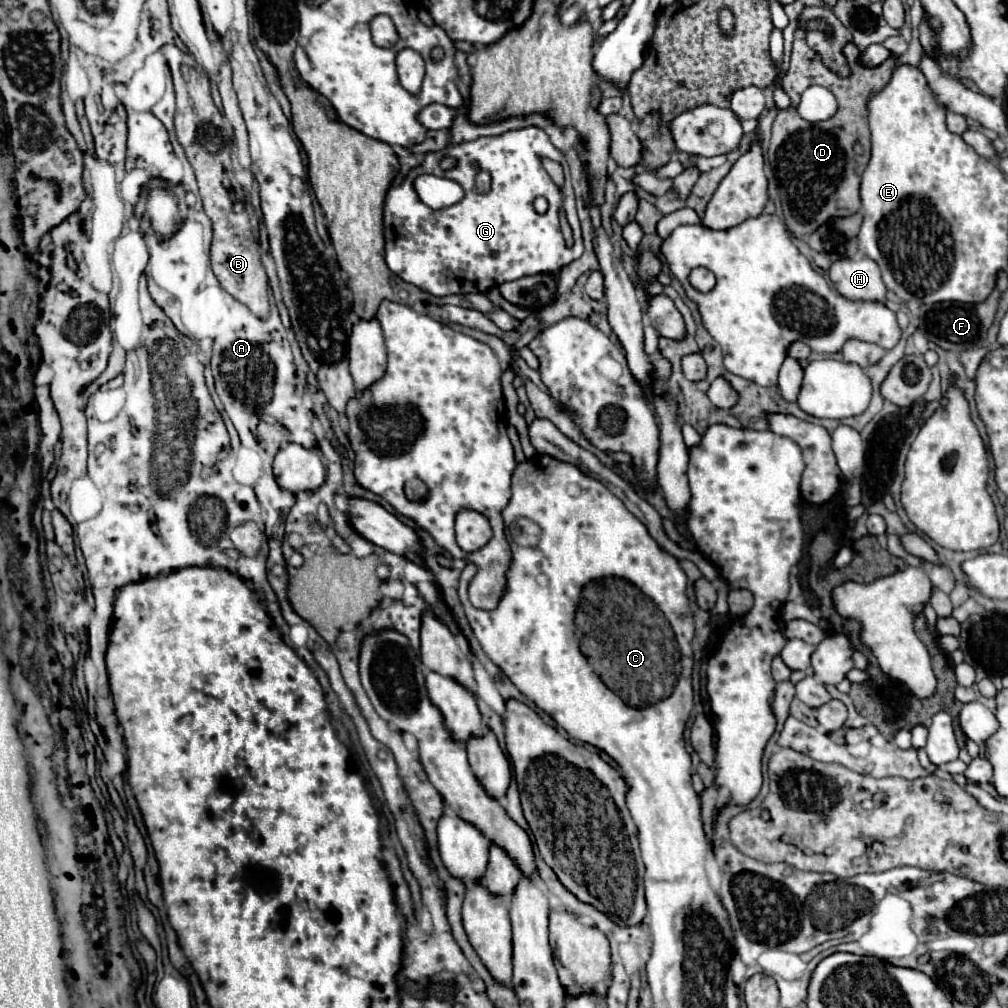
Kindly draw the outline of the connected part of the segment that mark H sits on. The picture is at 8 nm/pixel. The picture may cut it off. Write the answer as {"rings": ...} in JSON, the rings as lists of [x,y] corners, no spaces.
{"rings":[[[864,256],[834,262],[828,270],[836,290],[854,302],[886,302],[886,286],[876,262]]]}

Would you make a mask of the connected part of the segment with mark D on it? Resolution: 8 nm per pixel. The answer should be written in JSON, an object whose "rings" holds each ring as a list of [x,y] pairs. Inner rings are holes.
{"rings":[[[794,38],[790,68],[782,78],[782,88],[790,96],[792,108],[786,112],[778,112],[774,120],[768,160],[772,164],[774,176],[778,180],[784,180],[784,184],[778,184],[782,186],[780,188],[782,214],[788,232],[792,232],[796,238],[814,234],[830,218],[852,216],[860,210],[860,196],[858,196],[860,178],[864,168],[868,166],[868,156],[872,146],[870,128],[868,128],[868,100],[874,92],[880,92],[888,84],[898,58],[892,56],[888,62],[870,68],[860,64],[862,52],[854,42],[846,44],[844,52],[854,72],[850,78],[834,76],[822,64],[820,56],[806,46],[806,38]],[[812,84],[822,84],[838,100],[838,112],[826,122],[806,122],[796,112],[802,92]]]}

